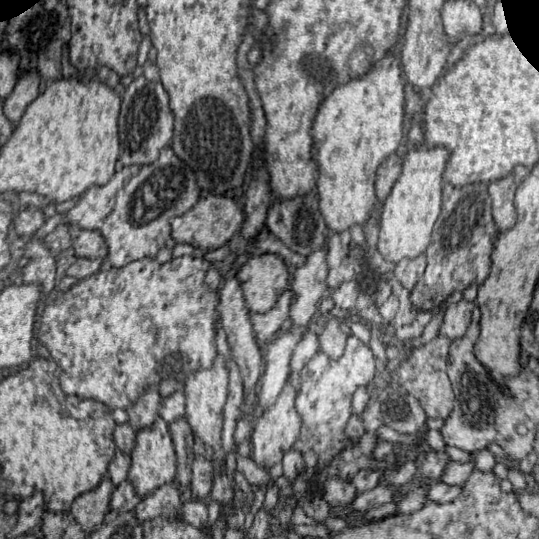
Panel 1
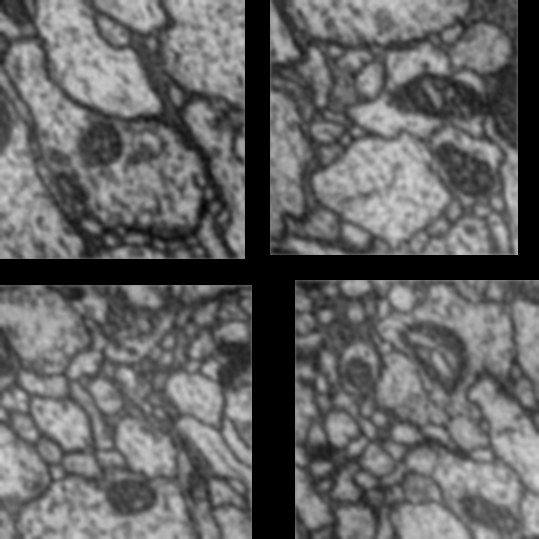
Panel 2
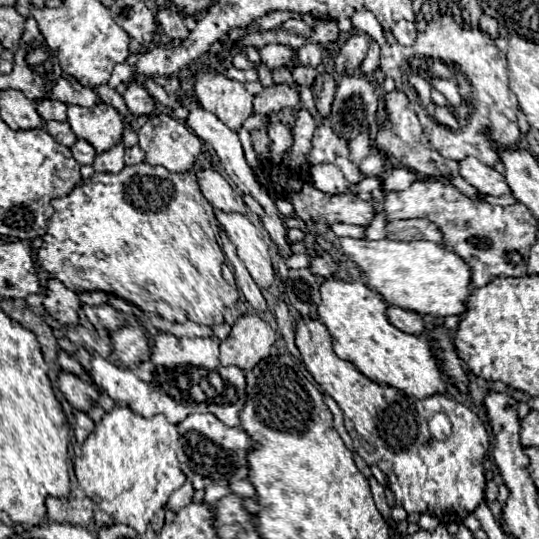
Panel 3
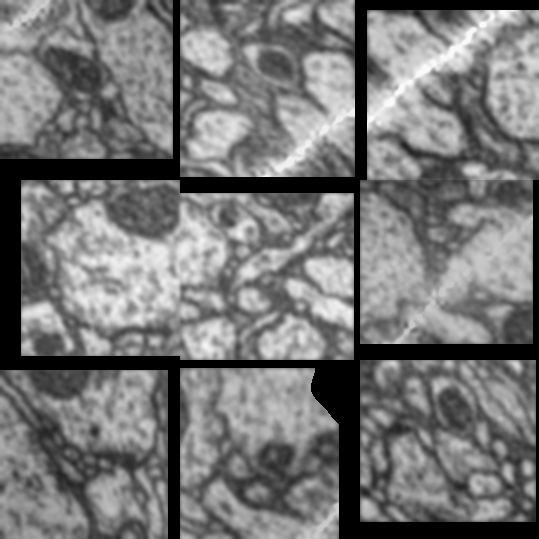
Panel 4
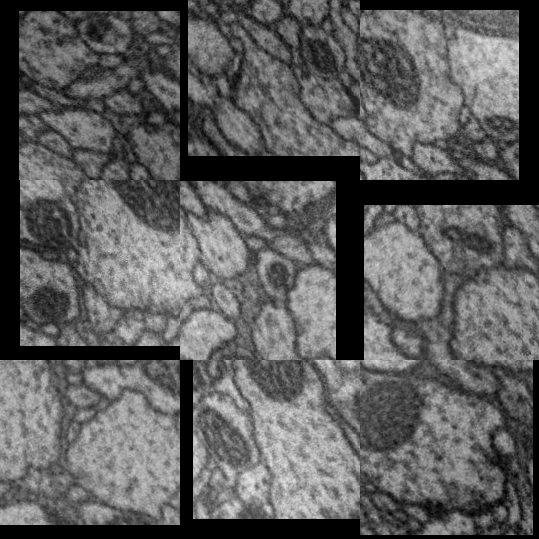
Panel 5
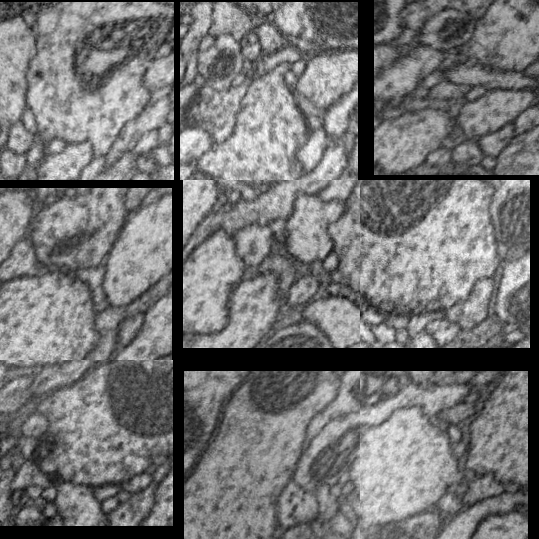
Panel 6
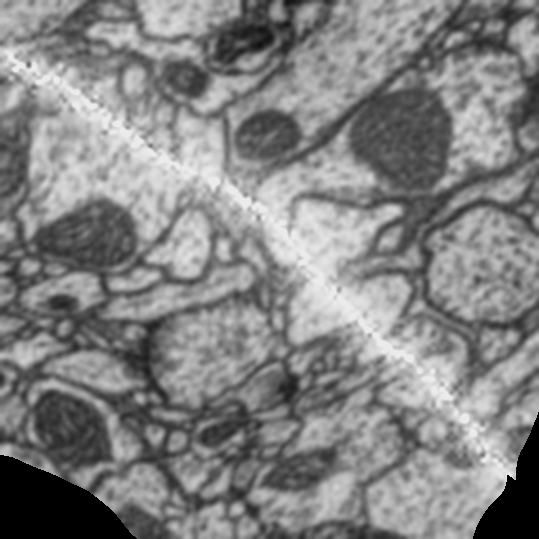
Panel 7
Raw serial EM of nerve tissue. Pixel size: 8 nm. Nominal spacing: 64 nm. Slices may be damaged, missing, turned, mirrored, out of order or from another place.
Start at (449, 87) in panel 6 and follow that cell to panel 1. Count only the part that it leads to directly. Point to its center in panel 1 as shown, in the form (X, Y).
(202, 476)

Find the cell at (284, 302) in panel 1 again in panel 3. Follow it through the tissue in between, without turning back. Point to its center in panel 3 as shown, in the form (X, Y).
(214, 187)

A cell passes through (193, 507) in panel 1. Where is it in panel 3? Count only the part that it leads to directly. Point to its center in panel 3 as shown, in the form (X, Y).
(122, 74)

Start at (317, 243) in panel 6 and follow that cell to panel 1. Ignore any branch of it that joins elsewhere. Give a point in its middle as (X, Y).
(264, 274)

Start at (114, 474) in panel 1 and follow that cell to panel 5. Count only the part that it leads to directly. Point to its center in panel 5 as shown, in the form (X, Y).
(50, 139)

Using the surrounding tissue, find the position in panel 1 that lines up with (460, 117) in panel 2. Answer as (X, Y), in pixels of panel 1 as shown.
(156, 174)

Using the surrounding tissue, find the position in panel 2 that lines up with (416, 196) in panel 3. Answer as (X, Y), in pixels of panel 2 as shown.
(419, 449)

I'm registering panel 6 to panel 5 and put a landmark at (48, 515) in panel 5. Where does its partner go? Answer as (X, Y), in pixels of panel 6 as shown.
(470, 524)

